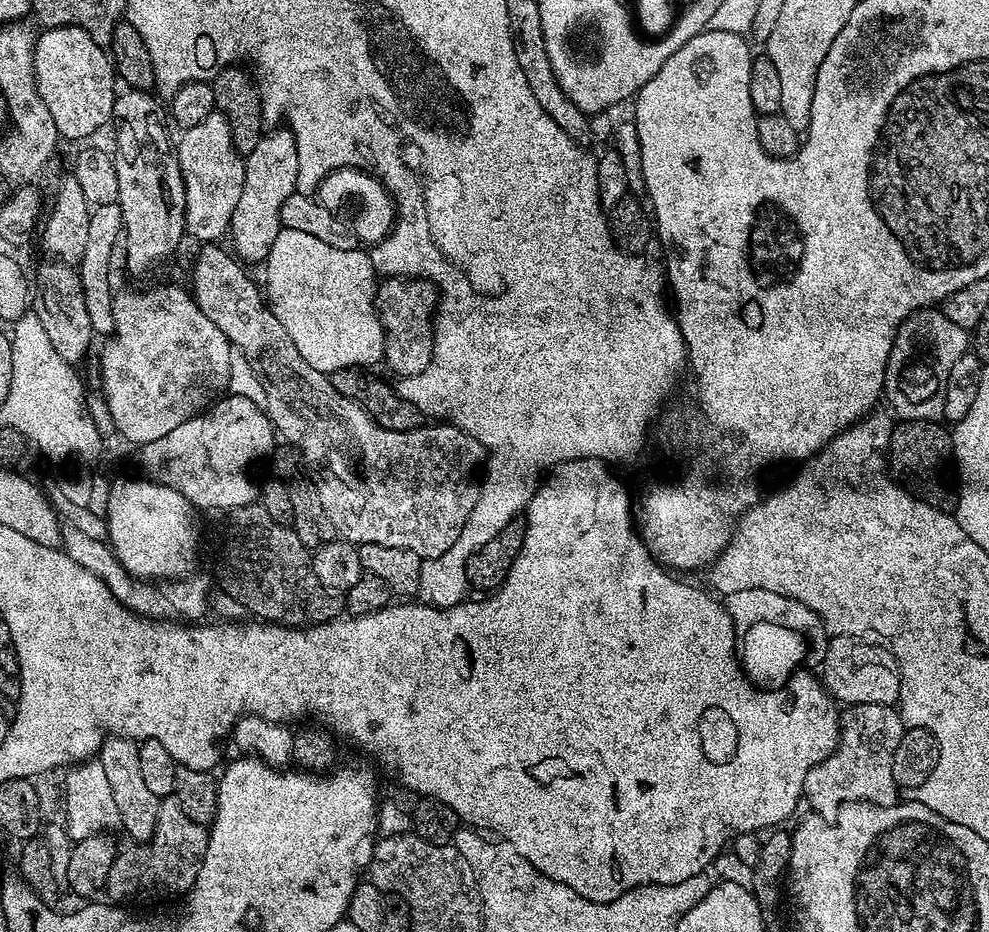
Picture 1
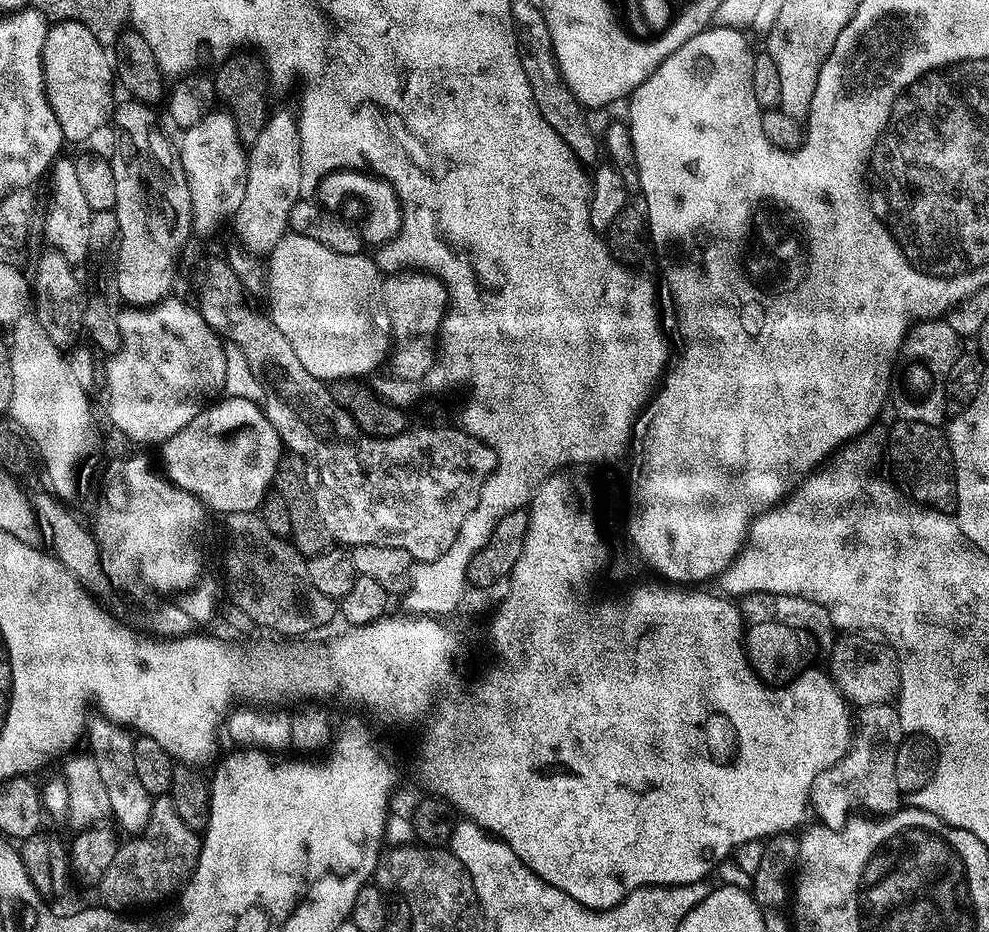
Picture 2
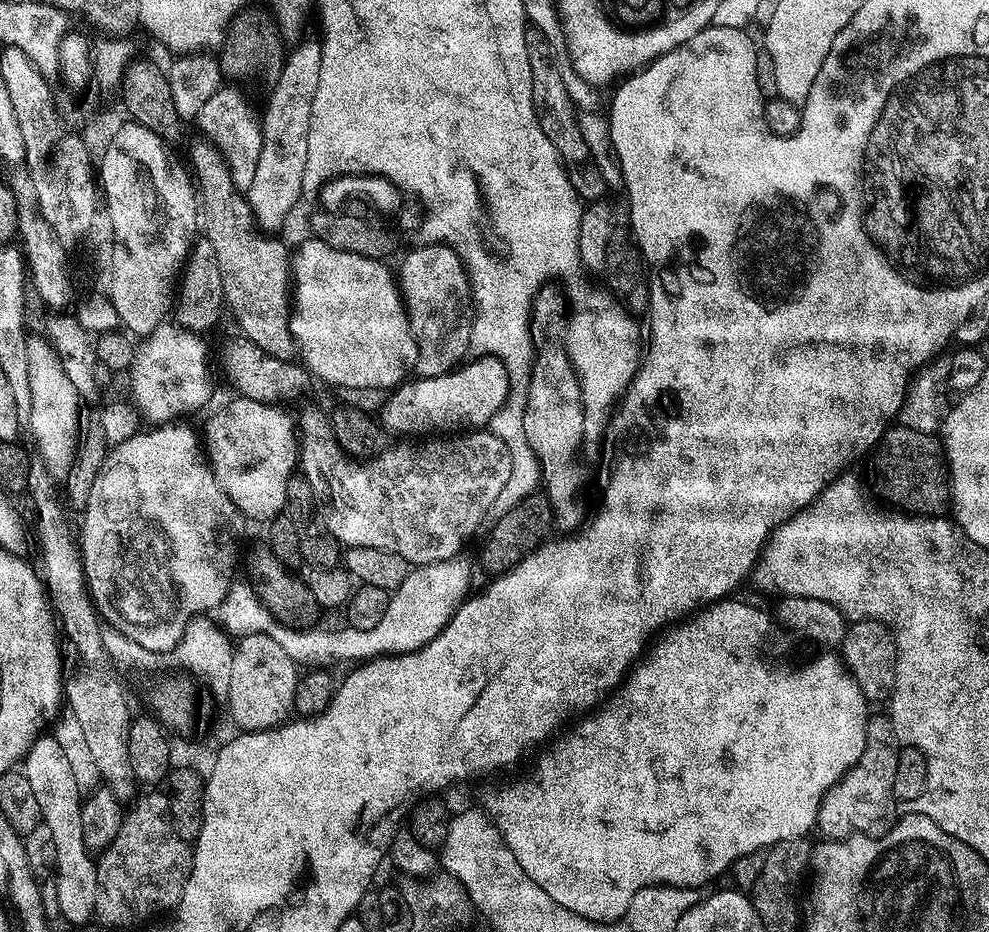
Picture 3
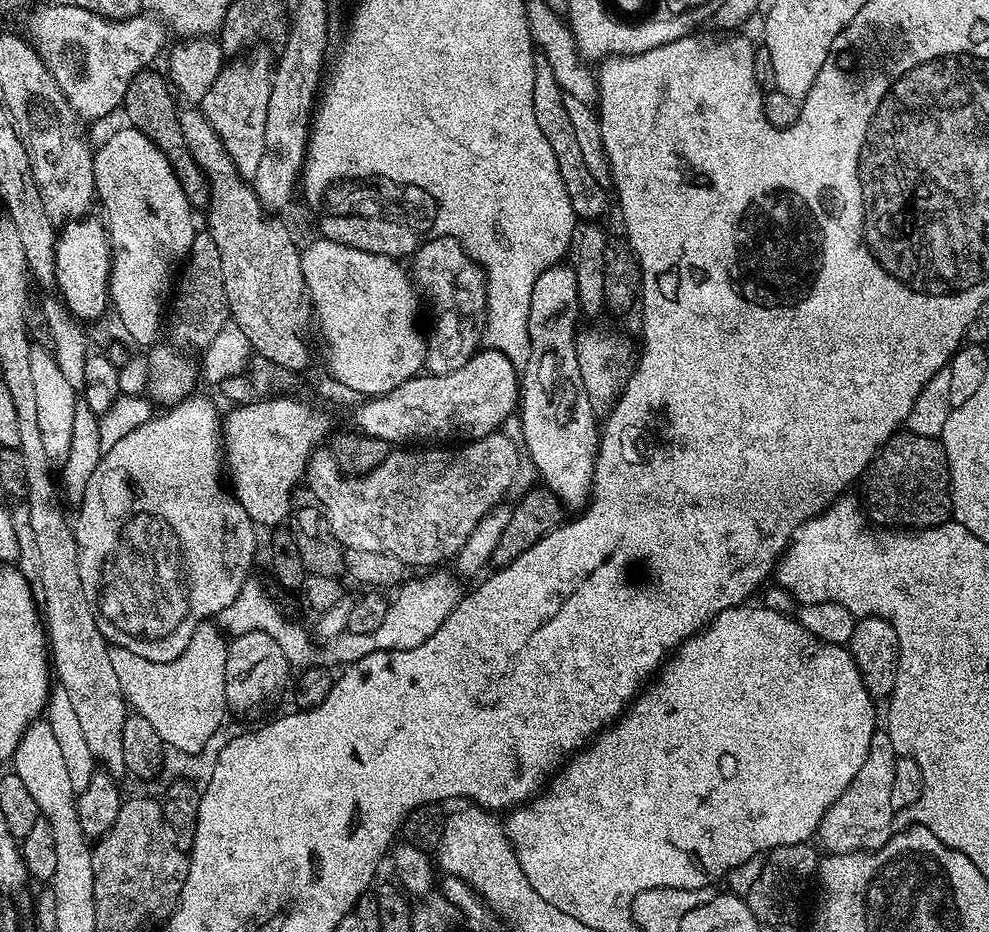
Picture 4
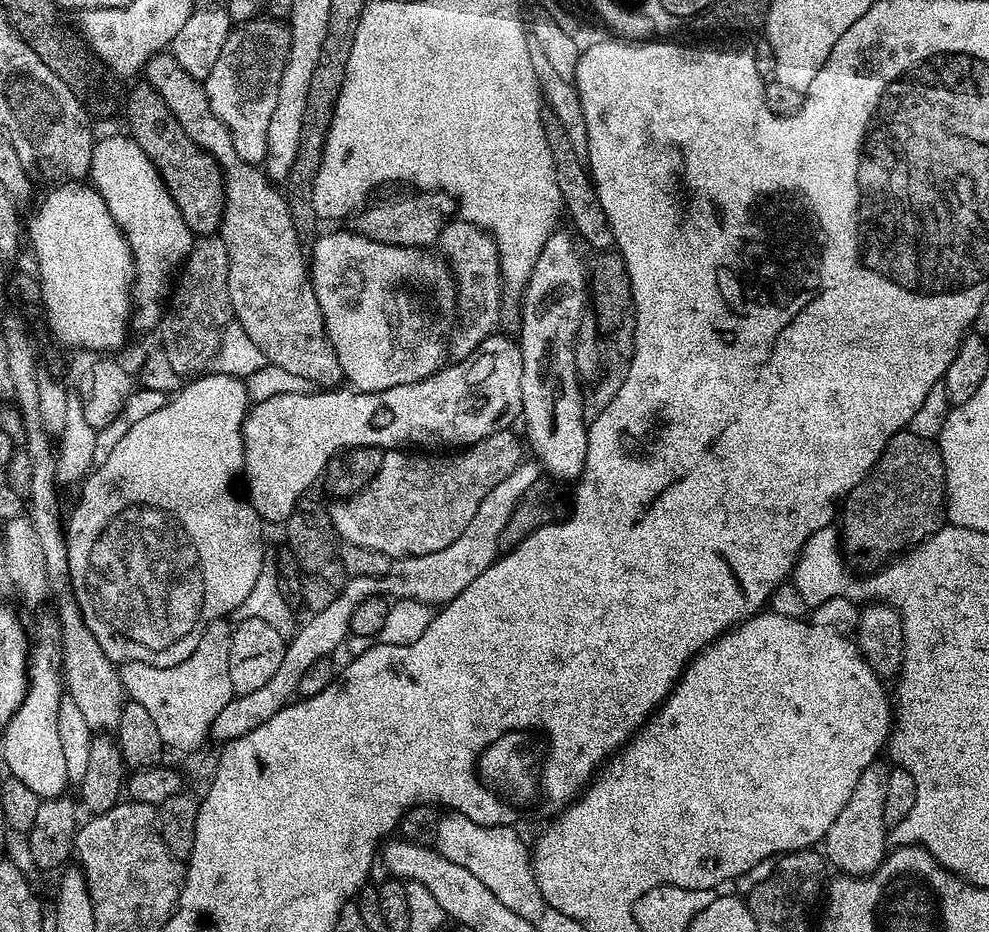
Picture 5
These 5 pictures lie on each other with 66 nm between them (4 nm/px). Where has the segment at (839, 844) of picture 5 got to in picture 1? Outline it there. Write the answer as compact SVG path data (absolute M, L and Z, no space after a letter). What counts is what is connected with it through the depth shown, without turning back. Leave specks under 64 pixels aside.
M853 704L845 707L840 725L840 743L818 766L806 774L804 796L815 815L829 822L840 815L844 804L897 803L898 785L894 776L894 754L906 731L904 719L890 704Z

